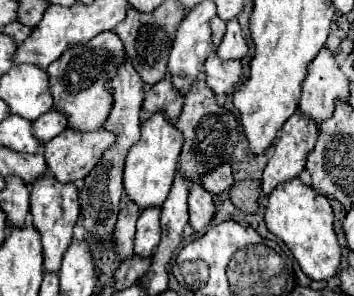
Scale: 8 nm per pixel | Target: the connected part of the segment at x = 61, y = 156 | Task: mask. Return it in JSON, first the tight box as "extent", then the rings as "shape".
{"extent":[44,127,116,183],"shape":[[[70,127],[56,135],[54,139],[50,139],[46,145],[44,145],[44,159],[46,159],[46,165],[48,169],[52,171],[52,175],[60,181],[60,183],[68,183],[68,181],[82,181],[102,159],[104,151],[116,141],[116,135],[106,131],[106,129],[100,129],[100,131],[88,131],[88,133],[82,133],[82,131],[72,131]]]}

